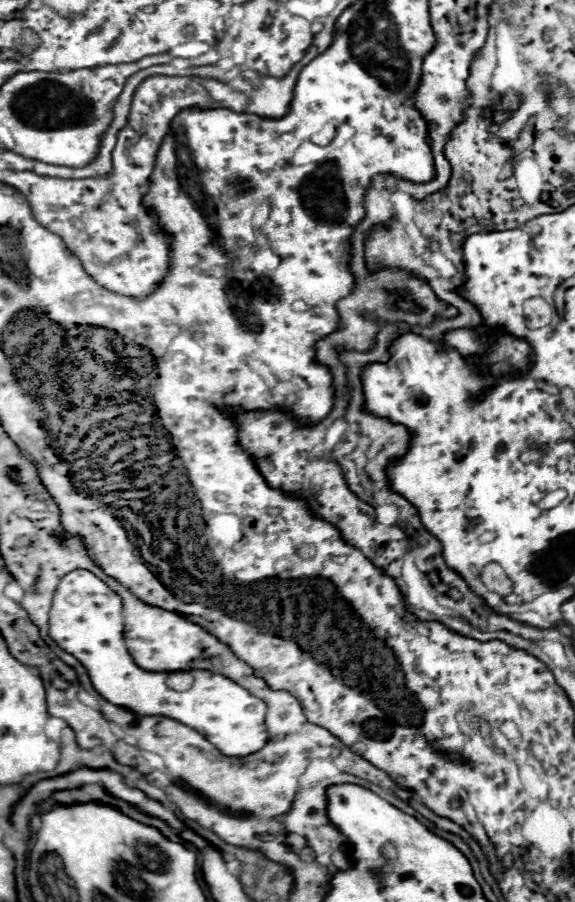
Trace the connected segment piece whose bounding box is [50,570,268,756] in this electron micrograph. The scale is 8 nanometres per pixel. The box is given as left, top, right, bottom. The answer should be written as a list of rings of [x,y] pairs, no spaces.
[[[72,570],[60,580],[60,584],[54,592],[52,608],[50,608],[50,638],[62,650],[72,654],[74,658],[78,658],[86,666],[94,688],[108,702],[122,706],[122,708],[128,708],[128,710],[142,714],[142,716],[146,716],[146,714],[148,716],[170,716],[174,720],[198,730],[202,736],[206,736],[226,756],[246,756],[250,752],[260,750],[266,744],[266,740],[268,740],[268,732],[266,732],[266,726],[264,726],[266,704],[260,698],[252,696],[248,690],[244,690],[242,686],[238,686],[230,678],[226,678],[222,674],[208,672],[208,670],[192,670],[194,684],[192,684],[190,690],[186,690],[186,692],[172,690],[166,684],[164,672],[146,672],[146,670],[142,670],[134,664],[132,656],[126,650],[126,644],[124,644],[124,638],[122,638],[122,628],[124,628],[122,598],[114,590],[110,590],[106,582],[102,582],[90,570]]]

